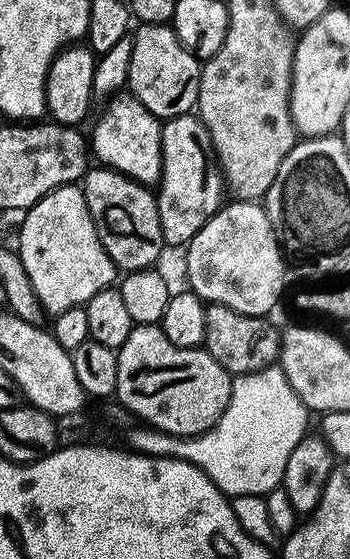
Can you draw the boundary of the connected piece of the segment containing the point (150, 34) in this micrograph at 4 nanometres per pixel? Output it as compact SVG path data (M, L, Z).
M145 24L132 39L132 58L128 64L126 87L160 121L188 115L199 103L201 61L192 49L179 41L174 27Z

